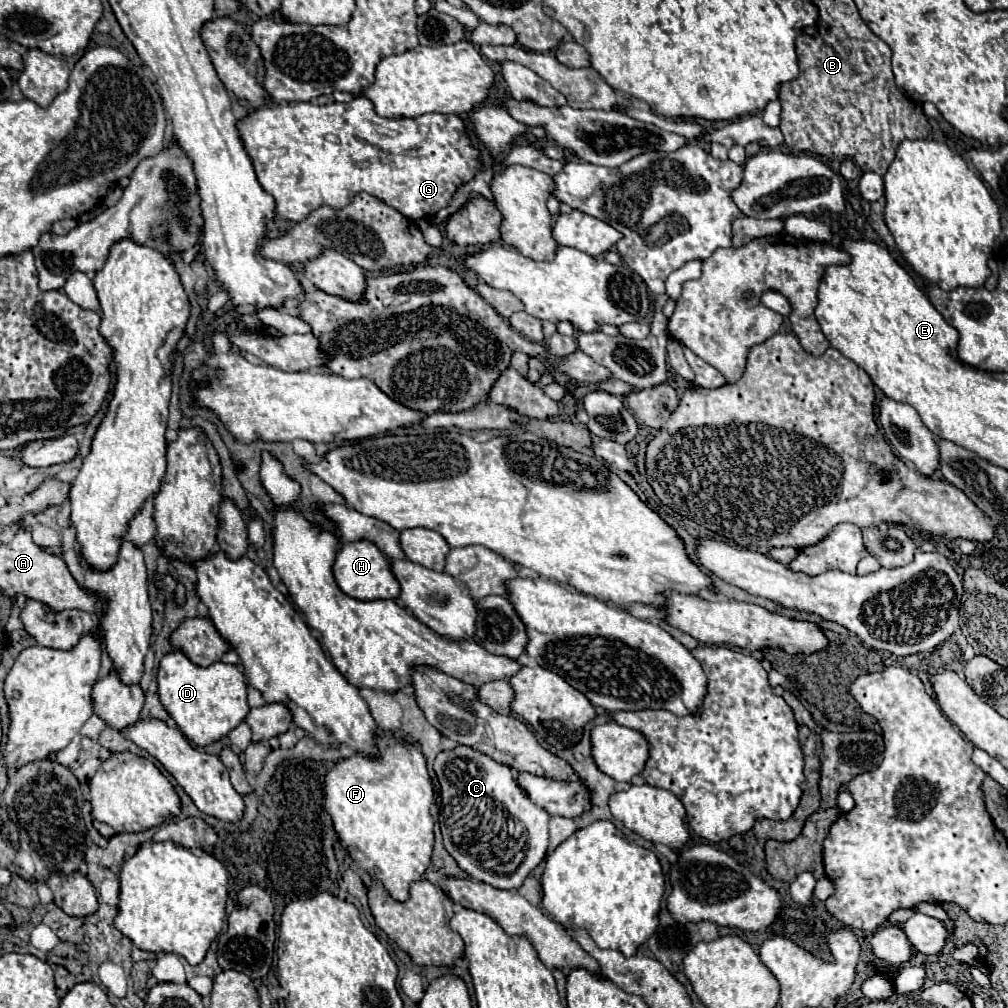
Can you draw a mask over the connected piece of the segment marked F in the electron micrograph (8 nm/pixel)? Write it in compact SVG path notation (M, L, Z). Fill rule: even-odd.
M378 742L380 758L368 758L364 754L354 754L348 760L340 760L326 774L324 796L326 812L332 818L332 826L340 838L340 844L348 850L356 866L366 870L366 874L386 888L386 892L404 902L410 894L408 888L414 880L420 880L426 868L430 866L432 848L434 848L435 818L430 809L434 802L432 780L426 770L426 758L414 746L408 744L390 744Z

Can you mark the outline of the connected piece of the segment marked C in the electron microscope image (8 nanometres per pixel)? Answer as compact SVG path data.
M468 746L440 752L434 760L434 772L440 780L440 826L446 852L476 882L490 884L498 890L518 890L526 876L546 858L548 852L548 812L536 806L516 784L516 772L496 764L486 754Z

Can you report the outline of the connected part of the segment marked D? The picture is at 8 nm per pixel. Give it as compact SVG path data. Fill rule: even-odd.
M174 650L170 654L166 654L160 660L158 666L158 692L160 692L160 702L164 704L166 712L174 718L178 730L198 748L208 746L210 742L218 742L220 738L224 738L230 730L234 730L248 714L248 702L246 702L246 680L244 674L234 666L234 664L210 664L208 668L200 668L196 664L192 664L182 652Z

